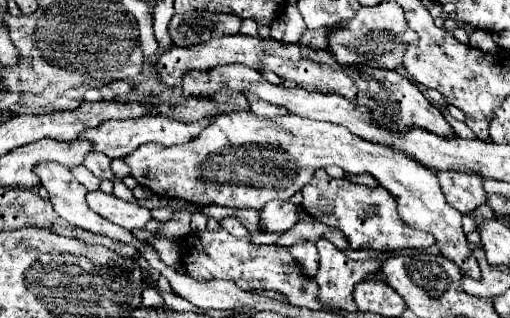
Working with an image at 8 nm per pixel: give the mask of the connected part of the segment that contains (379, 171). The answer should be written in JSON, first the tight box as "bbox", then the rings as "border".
{"bbox":[124,112,480,278],"border":[[[232,112],[216,116],[194,140],[176,146],[144,144],[124,158],[124,162],[130,166],[130,176],[158,196],[182,198],[194,206],[216,204],[252,210],[262,210],[270,200],[292,198],[312,180],[316,168],[340,166],[350,174],[366,172],[396,198],[398,214],[406,224],[430,232],[442,256],[456,262],[468,276],[480,278],[480,266],[462,230],[462,212],[446,204],[438,176],[422,164],[416,164],[416,160],[372,144],[338,124],[290,114],[262,118],[252,112]]]}

